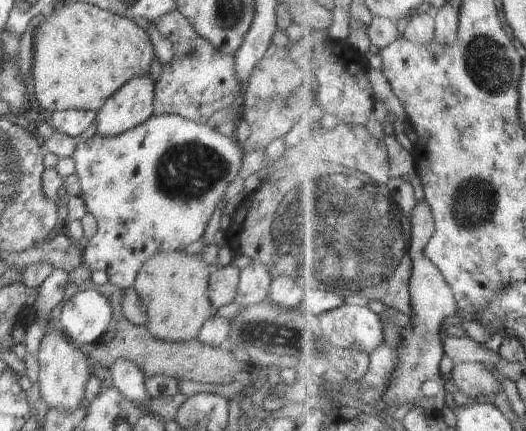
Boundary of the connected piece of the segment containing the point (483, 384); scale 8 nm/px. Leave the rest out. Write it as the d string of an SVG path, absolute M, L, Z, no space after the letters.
M468 362L456 364L452 371L454 387L468 397L483 396L496 398L502 391L502 381L492 373L485 362Z

